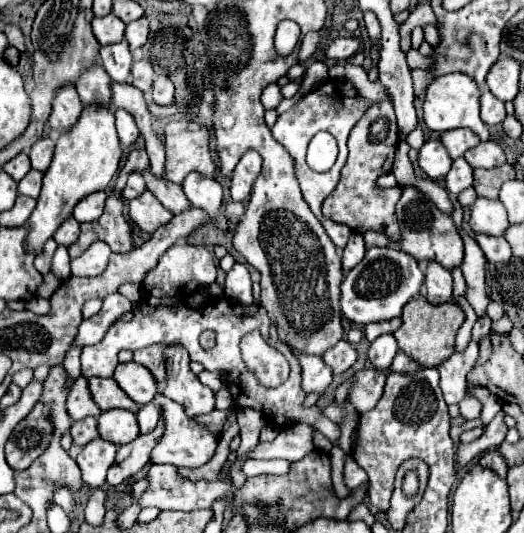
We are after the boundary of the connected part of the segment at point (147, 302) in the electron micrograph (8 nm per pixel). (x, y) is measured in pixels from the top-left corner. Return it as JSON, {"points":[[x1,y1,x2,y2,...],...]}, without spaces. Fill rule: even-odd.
{"points":[[148,295,143,297,134,306,134,317,130,322,114,321,104,339,96,345,84,347,80,356,82,375,88,377,110,378,113,376,116,365,118,365,118,353,122,349,142,349,148,345,182,345,188,353,192,361,202,363,208,371,222,371,226,375,226,383,230,387,230,393,234,397,234,405,238,409,258,409,264,413,266,421,276,423,276,425,284,425,290,421,304,421,310,423,311,426,322,432,333,445,336,444,340,431,336,424,332,423,328,418,322,417,318,407,310,407,304,409,304,391,300,389,300,367,298,367,298,359,294,357,294,353,290,351,288,345,280,345,282,347,282,355,286,355,288,363,290,363,290,379,282,385,282,387,262,387,262,383,258,383,254,379,254,373,246,367,246,363,242,361,242,353,240,353,240,339,242,335,258,329,258,331,268,331,270,327,270,319,266,315,266,311,258,305,238,305,232,303,228,299,210,299,208,305,200,307,200,309,190,309,184,305,182,299,178,297,156,298],[204,329,210,329,216,333,218,337,218,349,210,349,204,351,198,343,198,337]]}

